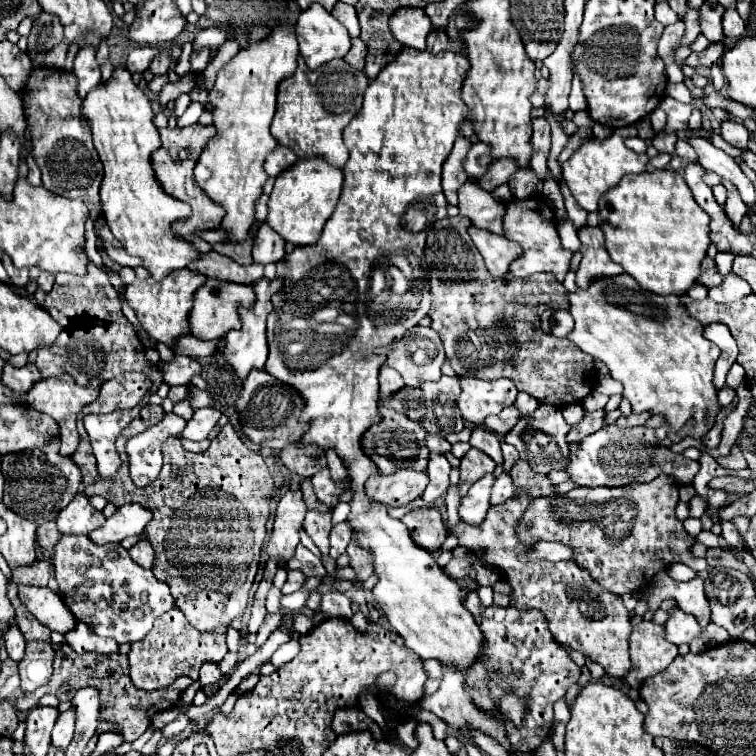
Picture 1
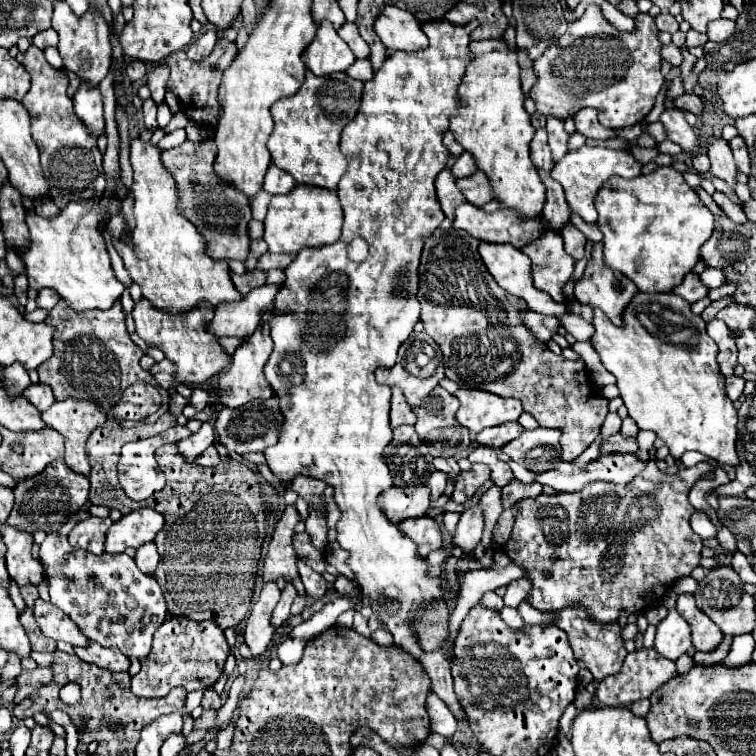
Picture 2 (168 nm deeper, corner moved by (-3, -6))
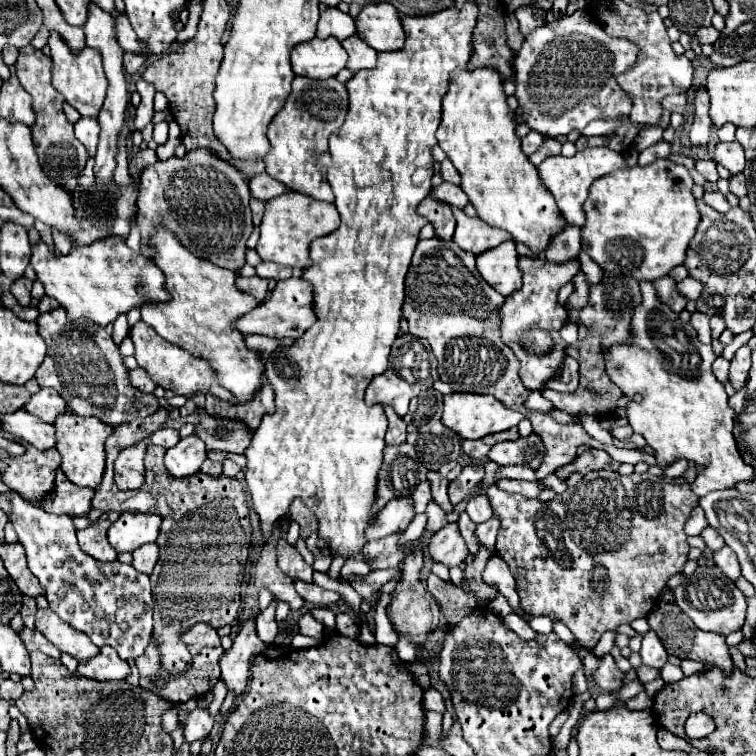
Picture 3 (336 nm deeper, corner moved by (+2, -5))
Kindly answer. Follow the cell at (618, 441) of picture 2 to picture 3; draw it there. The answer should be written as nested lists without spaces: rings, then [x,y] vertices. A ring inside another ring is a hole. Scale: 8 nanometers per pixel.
[[[589,449],[585,453],[581,453],[573,463],[561,467],[557,471],[557,477],[567,479],[573,471],[579,471],[581,475],[585,475],[585,473],[589,473],[593,469],[605,469],[609,463],[611,463],[611,455],[607,451],[603,451],[603,449]]]

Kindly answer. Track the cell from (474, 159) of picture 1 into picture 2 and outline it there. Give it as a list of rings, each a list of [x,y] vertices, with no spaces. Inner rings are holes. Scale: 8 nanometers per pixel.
[[[464,152],[460,158],[456,158],[454,166],[452,166],[452,174],[454,178],[466,178],[468,174],[474,174],[478,168],[474,164],[474,158],[470,158],[468,152]]]

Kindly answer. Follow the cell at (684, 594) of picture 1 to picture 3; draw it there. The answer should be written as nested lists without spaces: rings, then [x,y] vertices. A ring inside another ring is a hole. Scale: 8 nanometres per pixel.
[[[659,603],[647,615],[647,621],[649,621],[649,627],[659,635],[659,639],[667,647],[669,655],[677,655],[681,659],[695,659],[695,661],[703,661],[703,663],[711,661],[725,673],[731,673],[733,661],[729,657],[729,647],[725,643],[725,637],[721,633],[709,633],[709,631],[697,629],[693,625],[693,621],[689,621],[689,617],[675,603]],[[675,615],[679,615],[679,621],[675,621]]]

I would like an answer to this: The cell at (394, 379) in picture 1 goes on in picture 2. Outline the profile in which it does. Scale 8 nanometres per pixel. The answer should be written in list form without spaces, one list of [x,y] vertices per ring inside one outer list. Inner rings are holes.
[[[396,386],[392,388],[392,410],[390,410],[390,426],[398,428],[402,424],[416,424],[416,416],[412,412],[412,408],[406,404],[406,398],[402,394],[402,390],[398,390]]]

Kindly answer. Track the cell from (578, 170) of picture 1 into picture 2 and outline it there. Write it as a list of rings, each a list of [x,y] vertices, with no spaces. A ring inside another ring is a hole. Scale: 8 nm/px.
[[[582,146],[576,152],[566,152],[554,166],[552,166],[552,178],[558,180],[566,192],[566,202],[572,208],[574,214],[578,214],[584,222],[596,222],[598,214],[594,208],[594,198],[602,184],[610,176],[622,176],[622,178],[636,178],[642,170],[642,164],[628,152],[628,150],[608,150],[608,148],[592,148]]]

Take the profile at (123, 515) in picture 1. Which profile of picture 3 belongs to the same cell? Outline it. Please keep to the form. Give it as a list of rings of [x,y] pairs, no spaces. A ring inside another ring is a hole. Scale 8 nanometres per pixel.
[[[121,513],[109,527],[107,537],[117,553],[135,551],[145,543],[153,543],[159,535],[161,517],[153,513]]]

